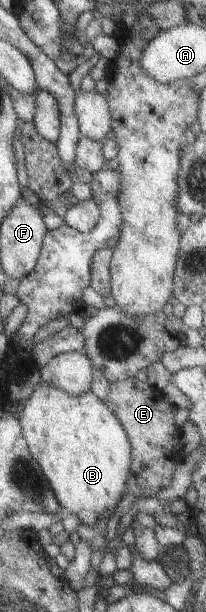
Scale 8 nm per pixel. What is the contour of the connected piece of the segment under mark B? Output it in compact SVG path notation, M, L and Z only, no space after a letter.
M44 382L21 405L24 407L21 414L23 432L61 507L70 514L76 514L81 524L91 527L103 515L111 516L131 476L132 452L128 435L110 407L92 392L70 395Z

